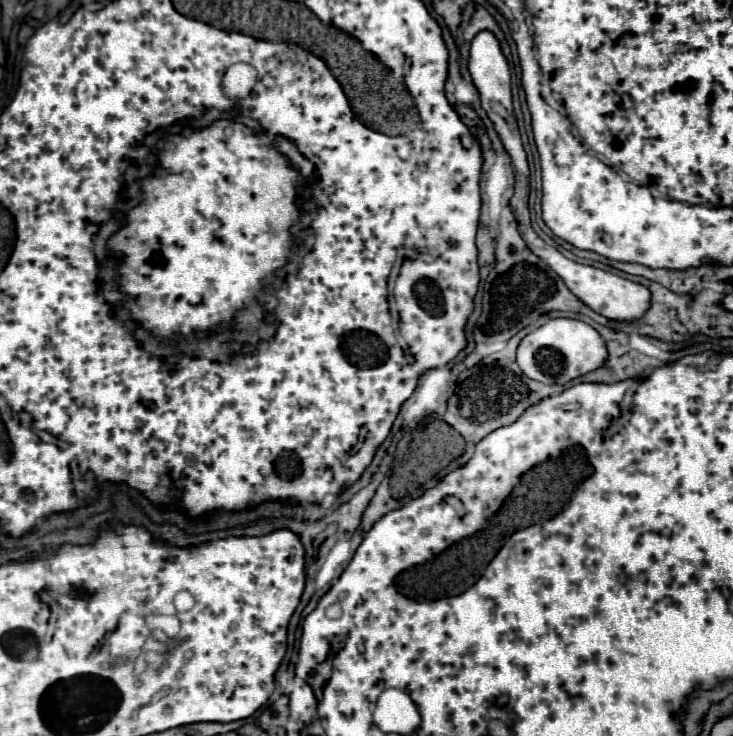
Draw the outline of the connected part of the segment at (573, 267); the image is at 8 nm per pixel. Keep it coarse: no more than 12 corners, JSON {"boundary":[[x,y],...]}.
{"boundary":[[527,198],[509,200],[519,234],[565,286],[609,320],[635,320],[649,290],[541,248]]}

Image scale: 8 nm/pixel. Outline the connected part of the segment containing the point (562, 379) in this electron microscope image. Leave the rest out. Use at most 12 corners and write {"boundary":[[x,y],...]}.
{"boundary":[[573,318],[531,330],[517,364],[543,384],[599,368],[599,332]]}

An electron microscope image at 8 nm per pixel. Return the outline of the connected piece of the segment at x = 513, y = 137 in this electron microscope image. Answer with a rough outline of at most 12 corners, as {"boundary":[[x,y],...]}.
{"boundary":[[493,34],[475,36],[469,74],[511,164],[529,164],[511,104],[511,74]]}

